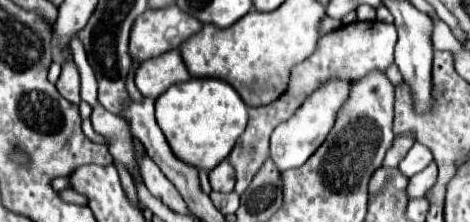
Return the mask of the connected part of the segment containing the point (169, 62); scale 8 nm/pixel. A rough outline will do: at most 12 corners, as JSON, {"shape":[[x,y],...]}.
{"shape":[[178,51],[140,63],[138,91],[162,95],[190,79]]}

